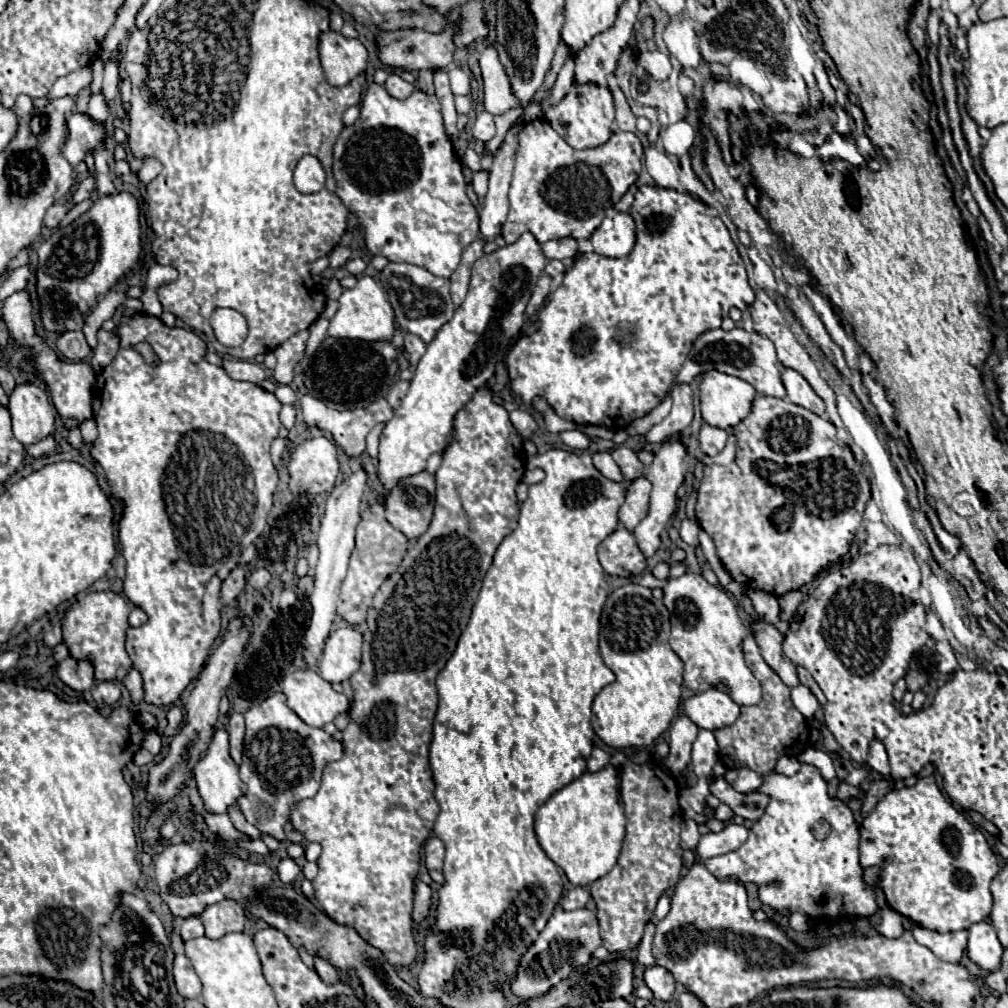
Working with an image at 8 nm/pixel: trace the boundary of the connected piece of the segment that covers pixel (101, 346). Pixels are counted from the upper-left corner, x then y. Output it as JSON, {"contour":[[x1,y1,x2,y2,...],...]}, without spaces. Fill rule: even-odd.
{"contour":[[107,330,97,332,97,348,91,356,91,366,95,368,95,372,101,372,113,360,117,352,117,342,119,338,115,336,115,332,107,332]]}

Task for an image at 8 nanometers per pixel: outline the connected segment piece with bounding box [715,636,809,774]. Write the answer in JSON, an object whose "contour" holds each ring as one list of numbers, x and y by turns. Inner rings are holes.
{"contour":[[747,636,743,640,743,652,749,670,763,686,763,698,755,706,741,706,741,714,735,720,735,724,723,728,721,732,715,732,719,744,719,760,729,770,745,766,755,770,757,774,769,774,781,756,797,758,809,746,809,722,793,706,791,690,783,684,783,680,767,666,763,656,759,654,753,636]]}

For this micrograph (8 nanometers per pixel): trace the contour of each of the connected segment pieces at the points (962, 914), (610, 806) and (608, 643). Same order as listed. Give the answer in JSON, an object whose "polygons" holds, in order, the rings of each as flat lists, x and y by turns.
{"polygons":[[[935,776,919,778,915,786,887,792,863,820,861,830,861,866,883,866,879,888,883,890,889,906,935,932,953,932,969,928,975,922,987,920,993,896,989,890,991,880,999,872,997,856,989,848,983,832,971,824,953,804,943,796]],[[607,764,599,772,585,772,557,790,535,814,535,834,545,854,565,872,573,886,589,886,617,862,625,838,625,812,619,794,617,768]],[[627,584,617,588,603,608,601,616,601,636,599,636,601,656,605,664,613,670,617,680,605,686,593,700,593,730,611,748,641,748,653,744,671,724,679,708,681,686,683,686,683,662,669,646,669,612,665,604,653,598,651,588,639,584]]]}

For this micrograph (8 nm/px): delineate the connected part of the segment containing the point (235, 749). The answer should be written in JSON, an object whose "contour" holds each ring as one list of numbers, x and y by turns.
{"contour":[[233,712,229,716,227,732,229,732,229,742,231,742,231,758,235,760,235,764,241,764,241,756,243,756,243,736,245,736,243,714]]}

